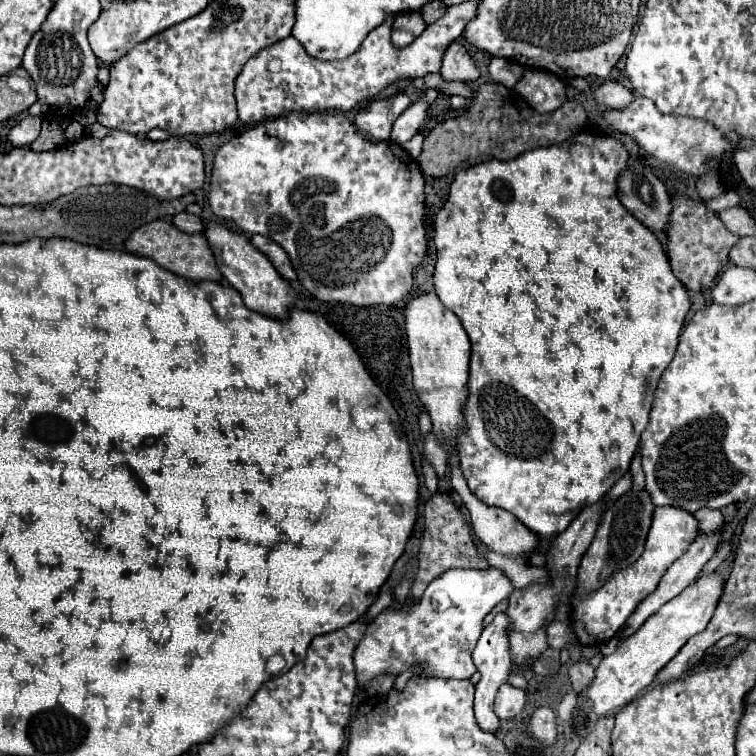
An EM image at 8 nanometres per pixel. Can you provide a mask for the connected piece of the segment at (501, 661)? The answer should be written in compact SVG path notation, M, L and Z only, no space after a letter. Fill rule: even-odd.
M497 613L495 621L483 629L477 647L473 651L473 663L477 667L477 671L481 673L481 681L475 685L475 719L479 723L479 727L487 733L497 733L501 729L501 721L499 717L493 713L493 699L497 689L507 681L509 673L511 673L511 655L509 655L509 619L505 613Z

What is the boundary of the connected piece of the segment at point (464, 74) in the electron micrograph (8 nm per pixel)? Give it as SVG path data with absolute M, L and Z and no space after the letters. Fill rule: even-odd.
M457 41L451 43L449 49L445 51L441 75L447 81L463 81L463 83L473 83L473 81L477 81L481 77L479 67L469 57L467 49Z

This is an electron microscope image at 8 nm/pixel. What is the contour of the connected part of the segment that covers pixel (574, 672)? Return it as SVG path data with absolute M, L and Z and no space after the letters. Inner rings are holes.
M585 661L573 663L569 667L569 679L571 679L573 691L577 691L577 693L585 691L591 685L591 681L593 681L593 671L595 669L591 667L591 663L585 663Z

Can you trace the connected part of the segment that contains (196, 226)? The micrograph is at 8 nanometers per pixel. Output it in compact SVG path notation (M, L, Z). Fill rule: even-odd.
M187 211L173 215L173 225L185 233L201 233L203 231L203 221L197 215L191 215Z

